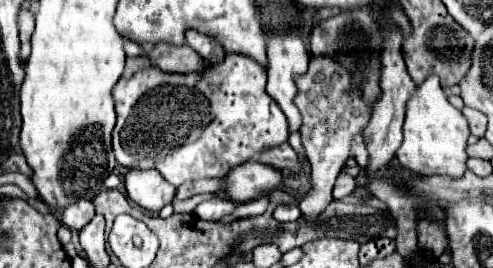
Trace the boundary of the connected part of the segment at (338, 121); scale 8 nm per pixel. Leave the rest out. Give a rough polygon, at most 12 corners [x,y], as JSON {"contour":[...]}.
{"contour":[[312,57],[296,79],[314,219],[332,201],[370,107],[354,77]]}

